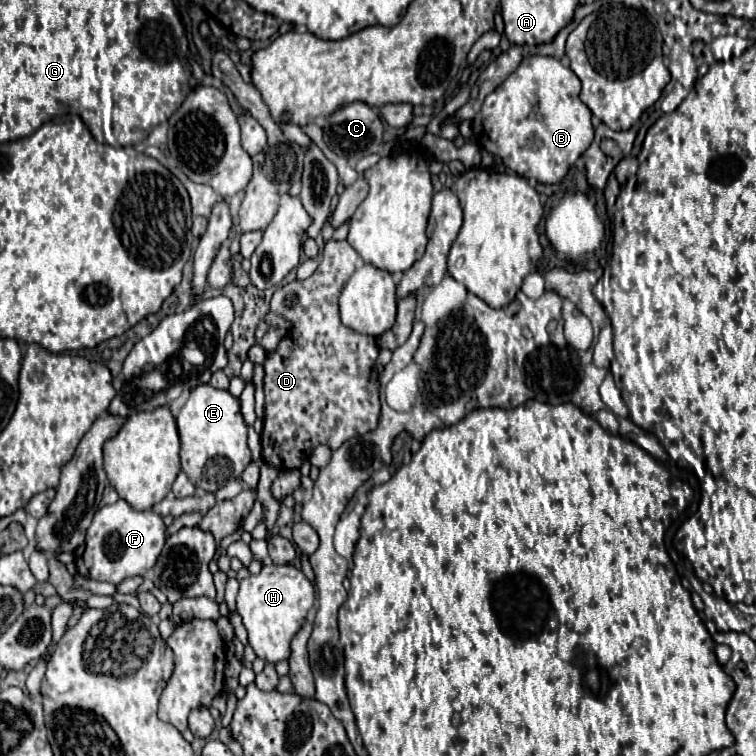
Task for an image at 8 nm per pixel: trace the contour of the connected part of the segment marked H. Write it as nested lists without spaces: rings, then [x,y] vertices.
[[[263,565],[257,575],[241,579],[237,595],[237,613],[249,633],[249,645],[255,655],[267,663],[279,663],[289,657],[289,643],[305,623],[307,611],[315,601],[313,583],[293,565]]]

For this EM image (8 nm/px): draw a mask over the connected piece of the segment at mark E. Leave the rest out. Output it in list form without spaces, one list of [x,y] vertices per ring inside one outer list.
[[[211,385],[195,387],[177,415],[177,427],[181,437],[181,465],[195,487],[215,493],[227,485],[229,479],[241,477],[251,453],[247,447],[247,427],[241,417],[239,399],[229,391]]]

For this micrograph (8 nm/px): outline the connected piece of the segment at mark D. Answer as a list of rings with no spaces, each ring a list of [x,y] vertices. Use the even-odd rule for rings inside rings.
[[[329,241],[319,267],[309,279],[291,281],[273,293],[271,311],[293,325],[275,353],[267,357],[263,379],[263,459],[279,469],[297,469],[317,445],[337,449],[347,439],[377,427],[381,411],[379,383],[371,383],[369,373],[379,349],[375,337],[359,335],[341,323],[337,305],[339,291],[353,275],[357,259],[357,251],[347,241]],[[287,295],[295,295],[297,303],[287,307]]]

